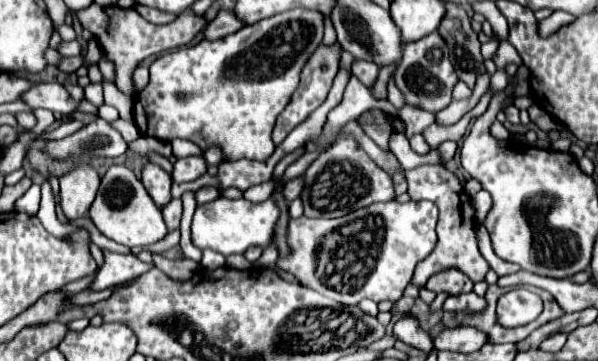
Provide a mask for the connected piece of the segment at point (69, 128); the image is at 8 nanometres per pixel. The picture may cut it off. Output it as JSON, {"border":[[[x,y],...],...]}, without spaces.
{"border":[[[67,120],[60,126],[60,128],[56,128],[56,130],[52,130],[52,132],[44,132],[44,134],[38,134],[36,136],[36,140],[52,140],[52,138],[64,138],[64,136],[68,136],[68,134],[74,134],[76,131],[83,127],[83,123],[78,120]]]}

